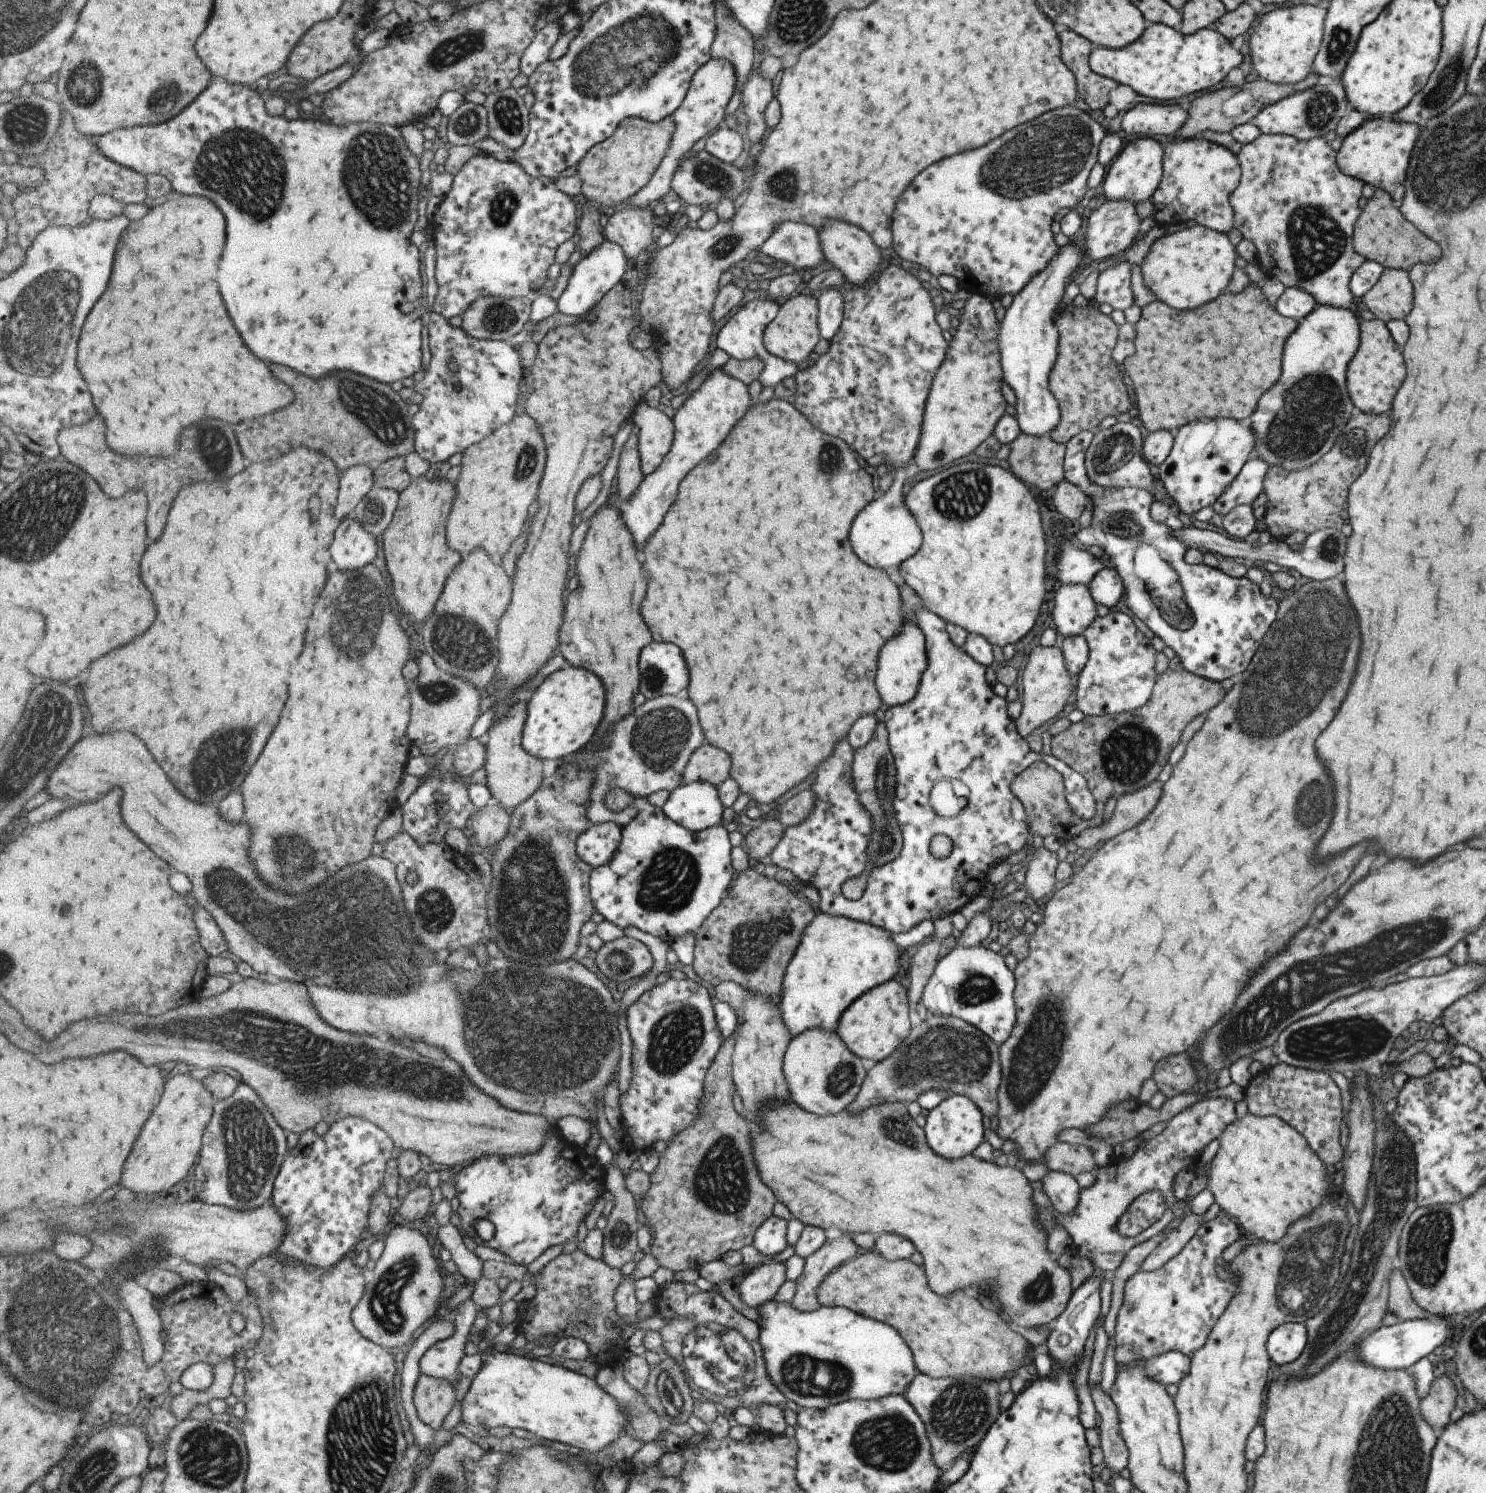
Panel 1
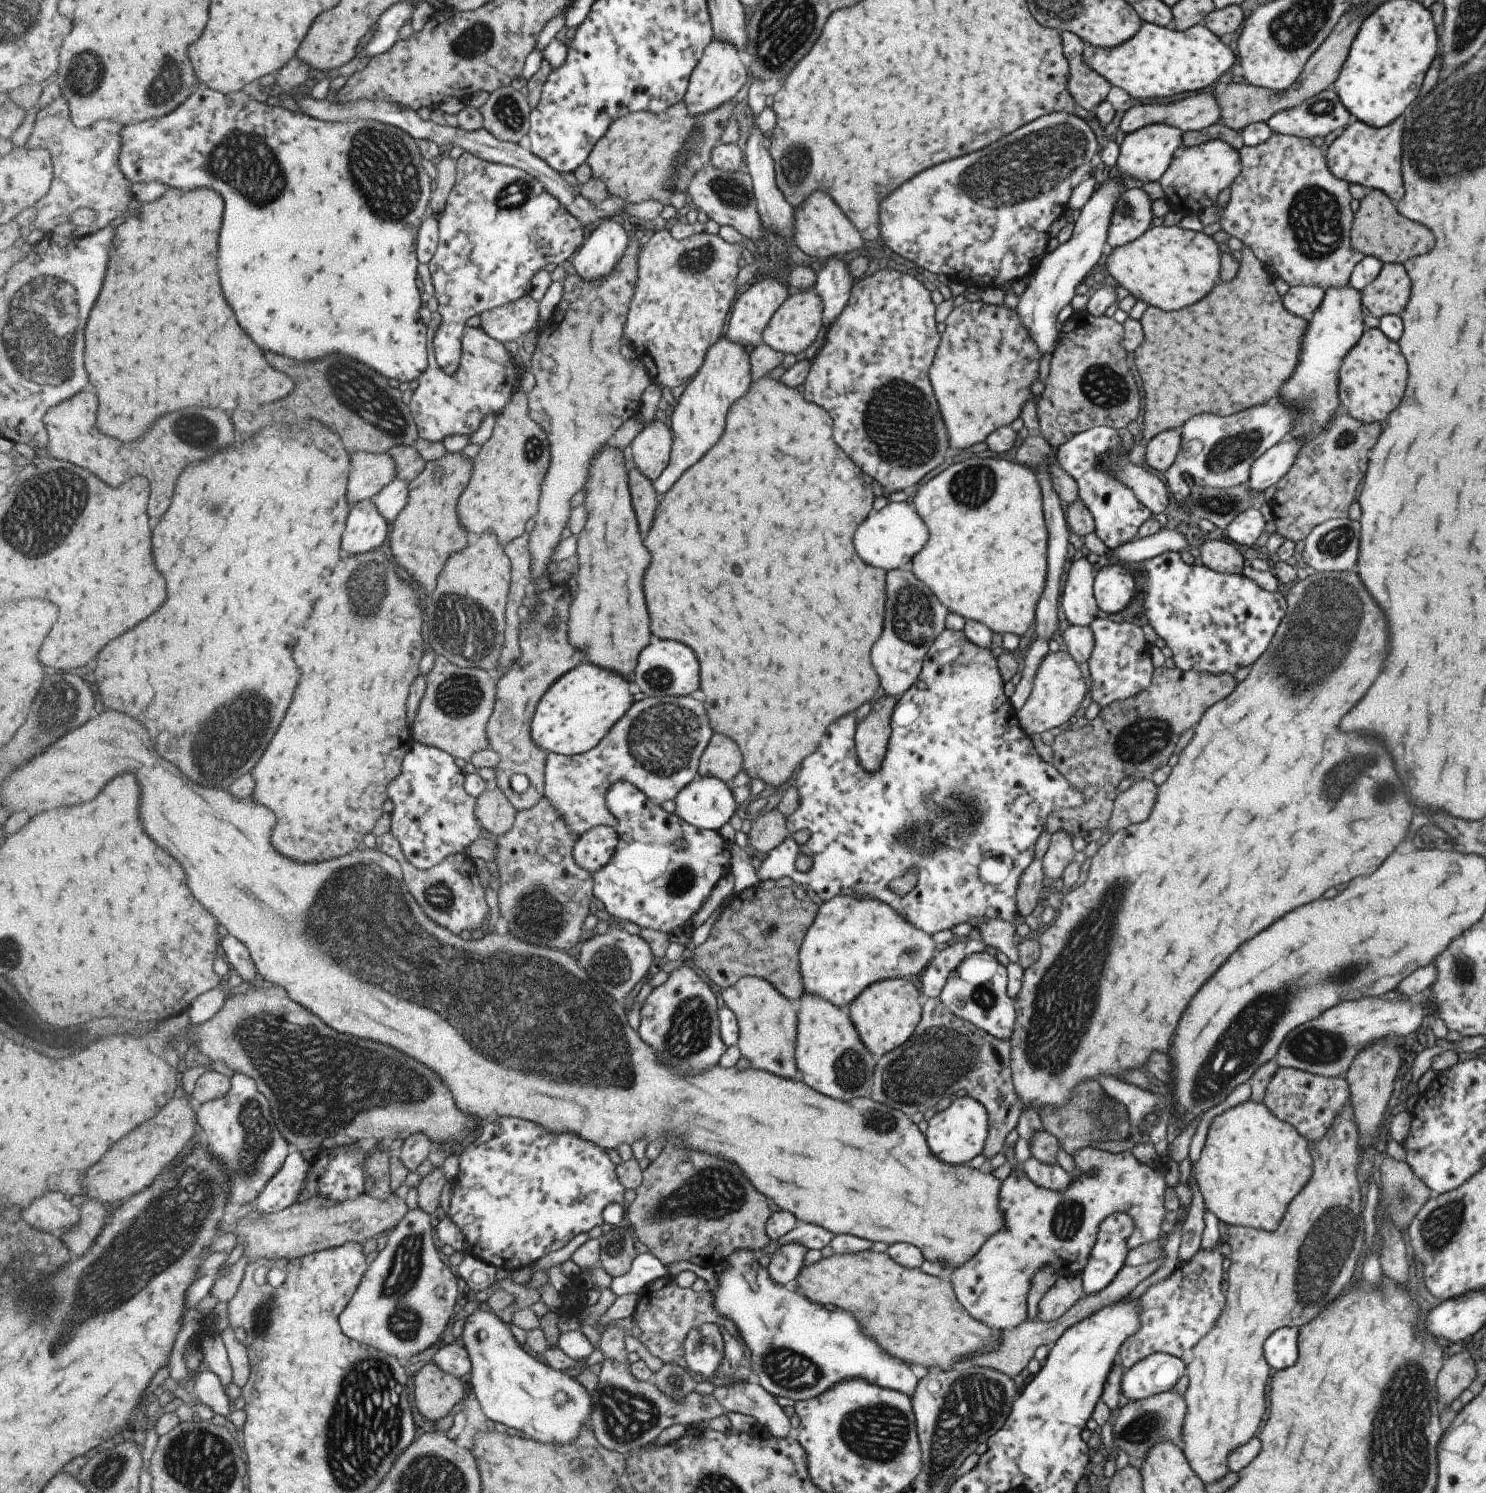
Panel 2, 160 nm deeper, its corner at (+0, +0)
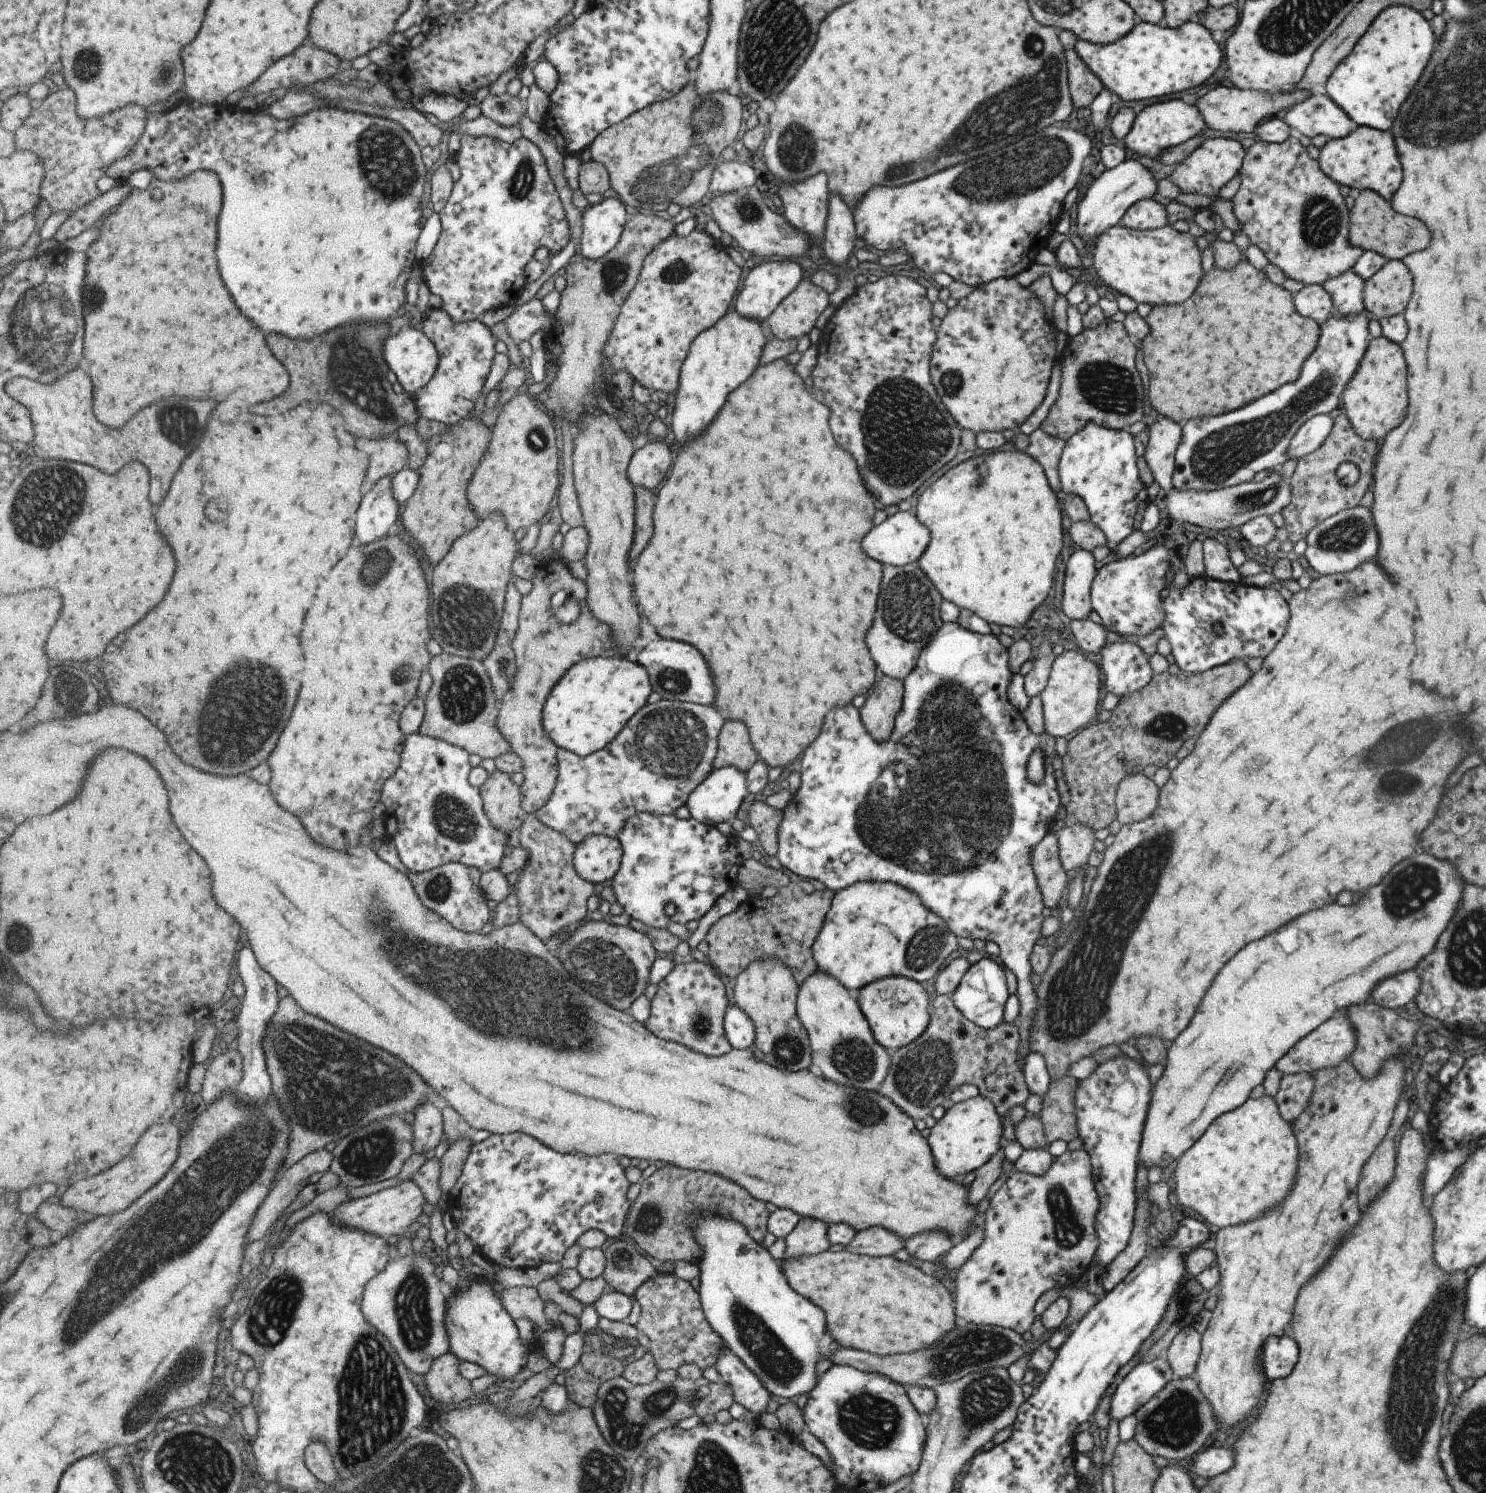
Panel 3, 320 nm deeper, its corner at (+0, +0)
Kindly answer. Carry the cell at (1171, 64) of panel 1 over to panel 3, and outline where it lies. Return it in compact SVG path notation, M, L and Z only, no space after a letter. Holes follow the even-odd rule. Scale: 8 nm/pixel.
M1194 19L1178 28L1136 21L1130 32L1111 44L1095 45L1077 39L1074 50L1086 68L1101 80L1104 89L1123 101L1149 100L1199 86L1224 58L1210 32Z

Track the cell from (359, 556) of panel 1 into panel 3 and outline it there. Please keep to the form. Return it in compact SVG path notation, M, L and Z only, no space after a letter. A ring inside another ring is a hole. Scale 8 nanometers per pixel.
M385 476L377 486L365 496L357 514L357 536L363 544L389 534L389 530L399 522L399 508L393 494L393 477Z

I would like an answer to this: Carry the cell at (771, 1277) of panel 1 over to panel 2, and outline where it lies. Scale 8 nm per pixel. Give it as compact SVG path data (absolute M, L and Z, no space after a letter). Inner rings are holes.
M790 1242L781 1245L770 1255L768 1266L769 1276L777 1284L789 1286L803 1264L803 1256L807 1252L805 1245Z

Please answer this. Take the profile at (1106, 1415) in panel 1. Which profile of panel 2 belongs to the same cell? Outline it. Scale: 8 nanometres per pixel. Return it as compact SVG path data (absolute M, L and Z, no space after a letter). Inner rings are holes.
M1173 1390L1157 1393L1144 1399L1122 1401L1113 1414L1112 1448L1121 1449L1133 1458L1144 1458L1147 1451L1156 1444L1168 1442L1176 1445L1182 1440L1182 1424L1186 1413L1183 1395Z

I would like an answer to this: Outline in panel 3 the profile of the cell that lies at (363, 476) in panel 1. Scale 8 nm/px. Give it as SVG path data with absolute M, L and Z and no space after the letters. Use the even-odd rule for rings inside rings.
M397 434L379 440L359 438L357 446L371 454L373 460L369 466L369 476L365 480L365 494L377 484L377 480L383 480L383 476L394 477L408 467L407 446L399 440Z

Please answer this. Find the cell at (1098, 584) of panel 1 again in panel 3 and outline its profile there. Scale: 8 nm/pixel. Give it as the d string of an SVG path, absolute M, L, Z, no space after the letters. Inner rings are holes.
M1161 544L1151 546L1143 554L1115 558L1096 570L1090 586L1091 609L1099 615L1102 627L1123 637L1143 638L1159 629L1163 620L1161 598L1165 585L1165 574L1169 570L1169 556Z

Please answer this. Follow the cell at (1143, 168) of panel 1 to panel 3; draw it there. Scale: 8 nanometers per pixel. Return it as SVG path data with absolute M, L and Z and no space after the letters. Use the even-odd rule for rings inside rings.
M1167 100L1167 102L1157 102L1151 106L1145 106L1135 116L1135 120L1121 144L1128 155L1138 159L1147 157L1149 160L1157 162L1157 158L1161 158L1161 154L1165 150L1178 146L1189 137L1199 136L1205 129L1205 122L1193 104L1185 104L1181 100Z

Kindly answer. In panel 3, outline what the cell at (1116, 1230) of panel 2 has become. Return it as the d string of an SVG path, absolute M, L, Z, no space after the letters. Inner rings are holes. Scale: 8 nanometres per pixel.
M1117 1056L1099 1064L1087 1078L1078 1082L1074 1092L1075 1136L1081 1138L1082 1150L1089 1156L1091 1181L1099 1198L1099 1209L1092 1221L1098 1245L1090 1262L1101 1264L1103 1270L1123 1252L1132 1232L1136 1208L1135 1167L1150 1088L1143 1064L1127 1056Z

